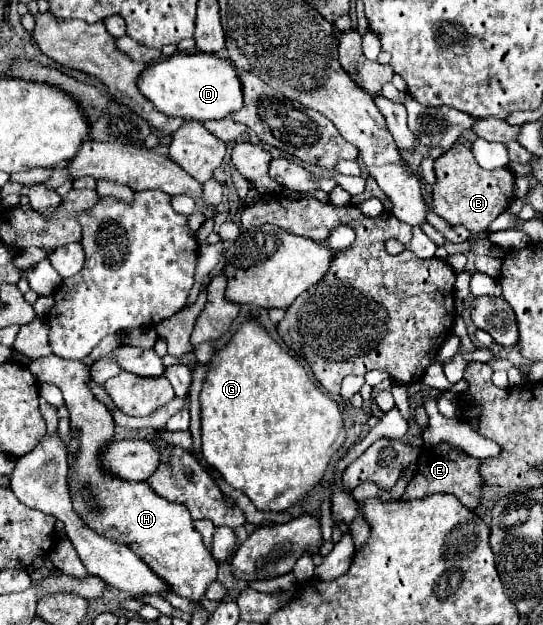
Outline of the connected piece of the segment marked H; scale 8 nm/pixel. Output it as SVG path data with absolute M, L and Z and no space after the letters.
M49 355L31 361L27 367L37 383L51 383L61 389L65 407L69 409L69 423L77 431L79 449L69 469L67 483L73 509L81 521L97 535L127 545L153 569L153 573L169 583L177 595L199 603L207 585L217 577L215 557L205 547L201 535L193 529L193 519L183 505L159 497L147 481L127 481L103 471L101 453L107 443L113 443L115 423L109 409L91 393L89 365Z

